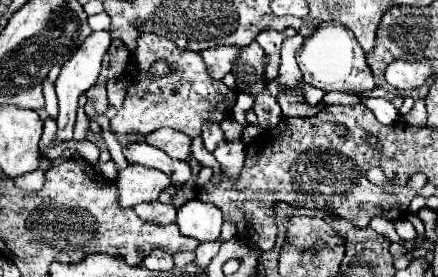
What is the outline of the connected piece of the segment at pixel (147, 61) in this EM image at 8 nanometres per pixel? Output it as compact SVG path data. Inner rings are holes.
M143 33L139 37L139 47L137 53L131 57L127 79L131 87L127 91L123 107L111 121L111 131L115 135L127 135L135 141L139 137L145 137L147 133L153 133L159 127L171 127L189 137L197 137L203 121L217 121L217 109L225 109L229 113L235 101L233 91L229 91L221 81L211 81L199 53L179 51L175 49L175 43L155 33ZM155 59L165 59L171 63L171 73L167 77L155 79L149 75L149 67L155 63Z

